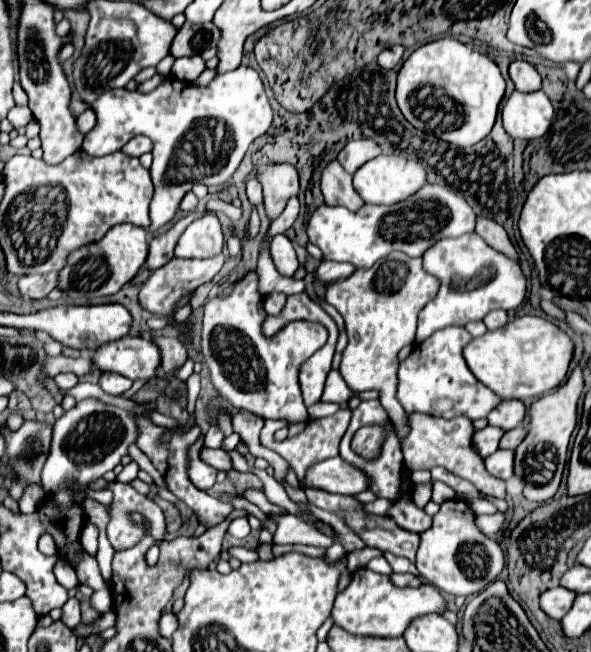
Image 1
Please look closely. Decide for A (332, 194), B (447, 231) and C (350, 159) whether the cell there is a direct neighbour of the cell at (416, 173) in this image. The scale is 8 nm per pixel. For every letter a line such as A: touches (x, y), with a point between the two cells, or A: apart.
A: touches (356, 190)
B: touches (397, 201)
C: touches (364, 163)

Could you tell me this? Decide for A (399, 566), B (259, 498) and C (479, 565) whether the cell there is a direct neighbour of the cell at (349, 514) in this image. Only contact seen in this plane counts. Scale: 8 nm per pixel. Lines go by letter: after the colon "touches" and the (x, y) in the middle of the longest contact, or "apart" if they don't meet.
A: touches (399, 556)
B: apart
C: touches (418, 548)

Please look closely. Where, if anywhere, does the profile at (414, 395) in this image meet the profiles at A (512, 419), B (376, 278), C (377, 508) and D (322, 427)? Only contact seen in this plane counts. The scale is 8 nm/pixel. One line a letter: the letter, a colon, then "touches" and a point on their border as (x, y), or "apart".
A: touches (493, 409)
B: touches (396, 390)
C: apart
D: apart

